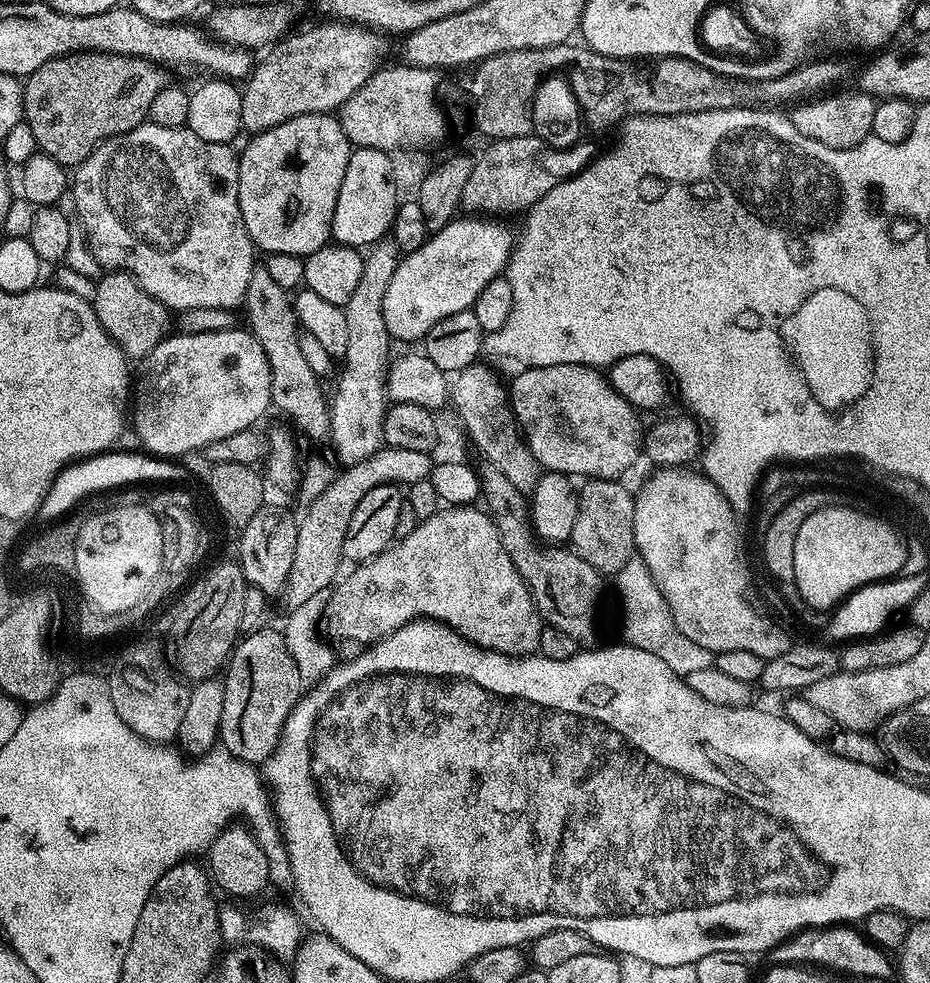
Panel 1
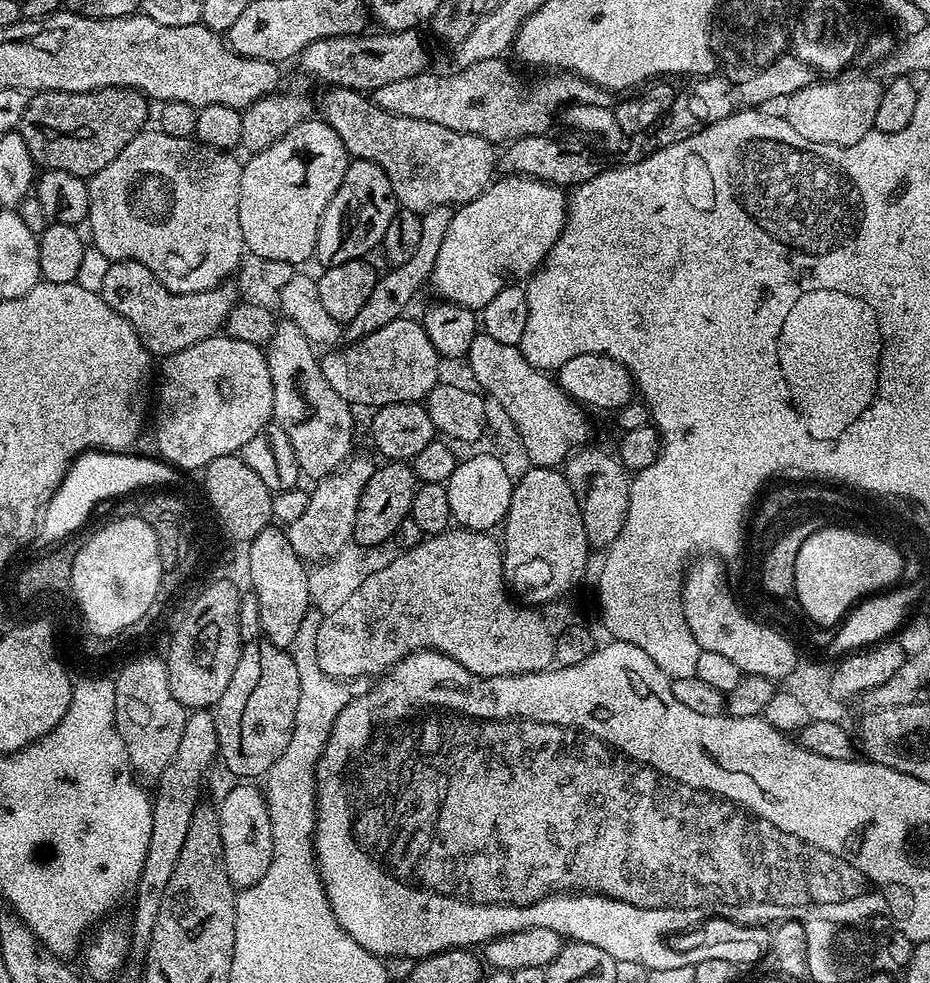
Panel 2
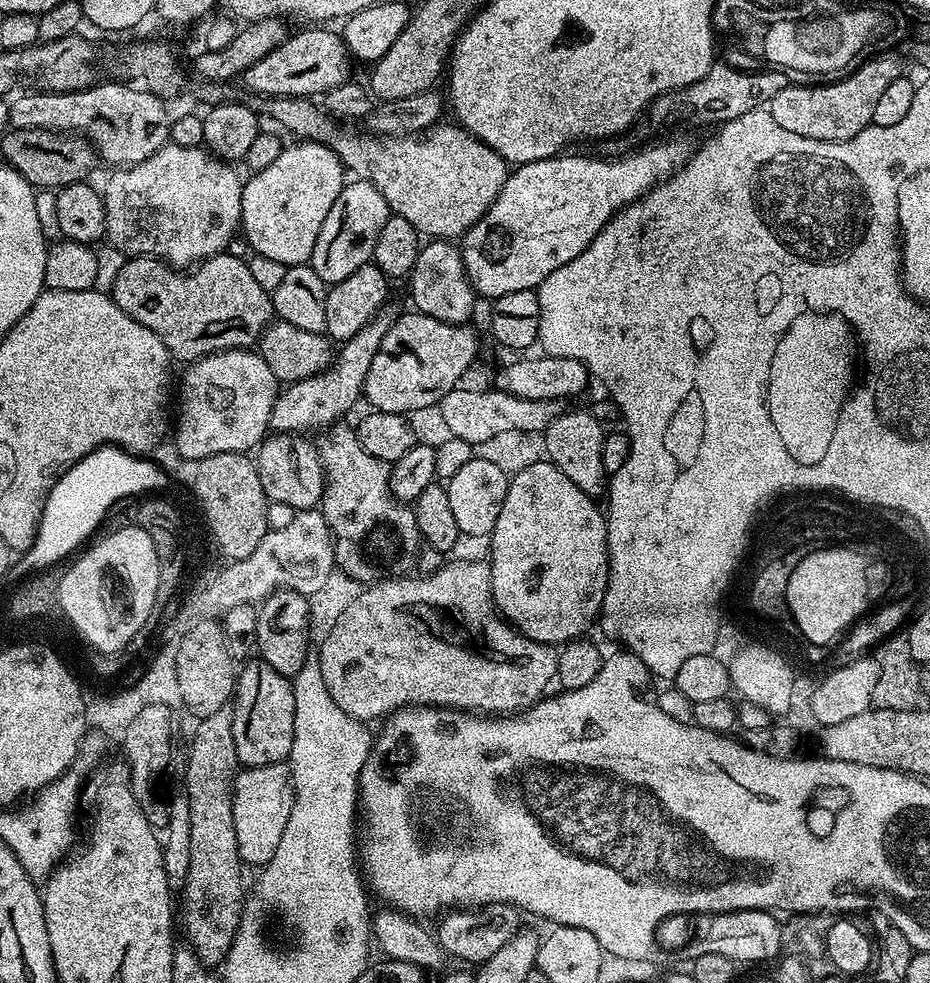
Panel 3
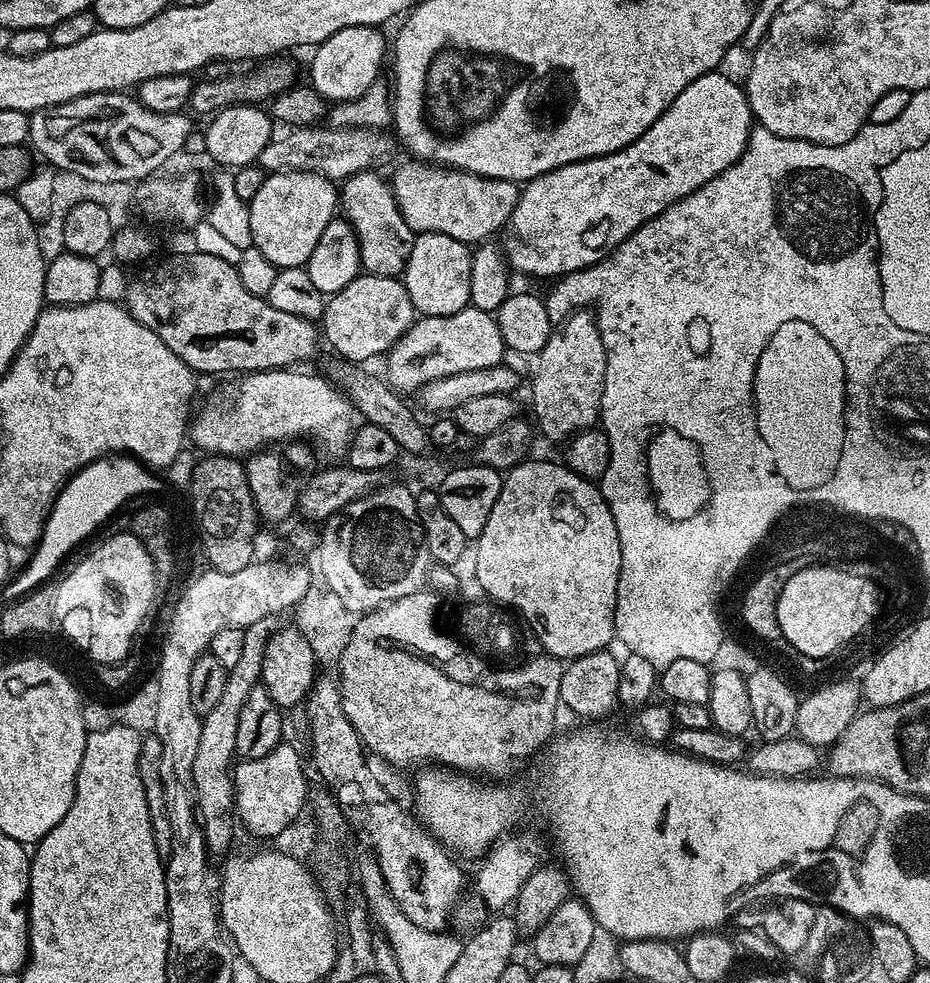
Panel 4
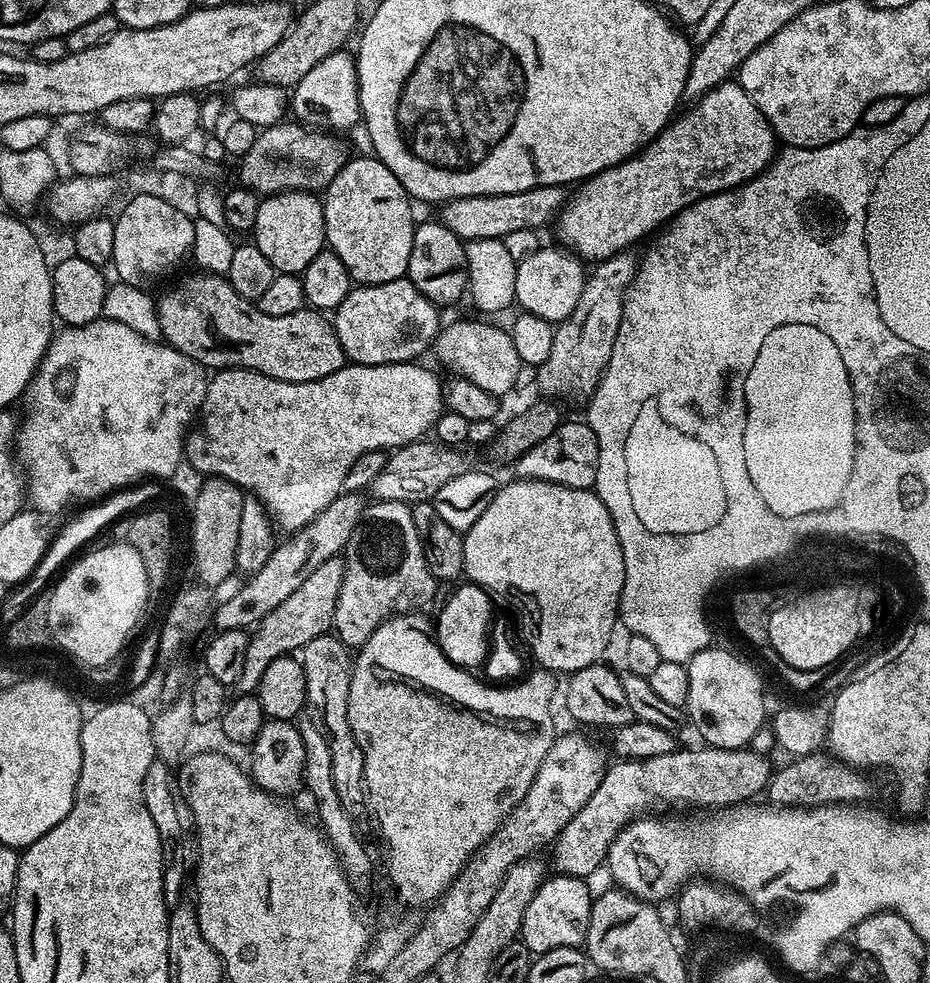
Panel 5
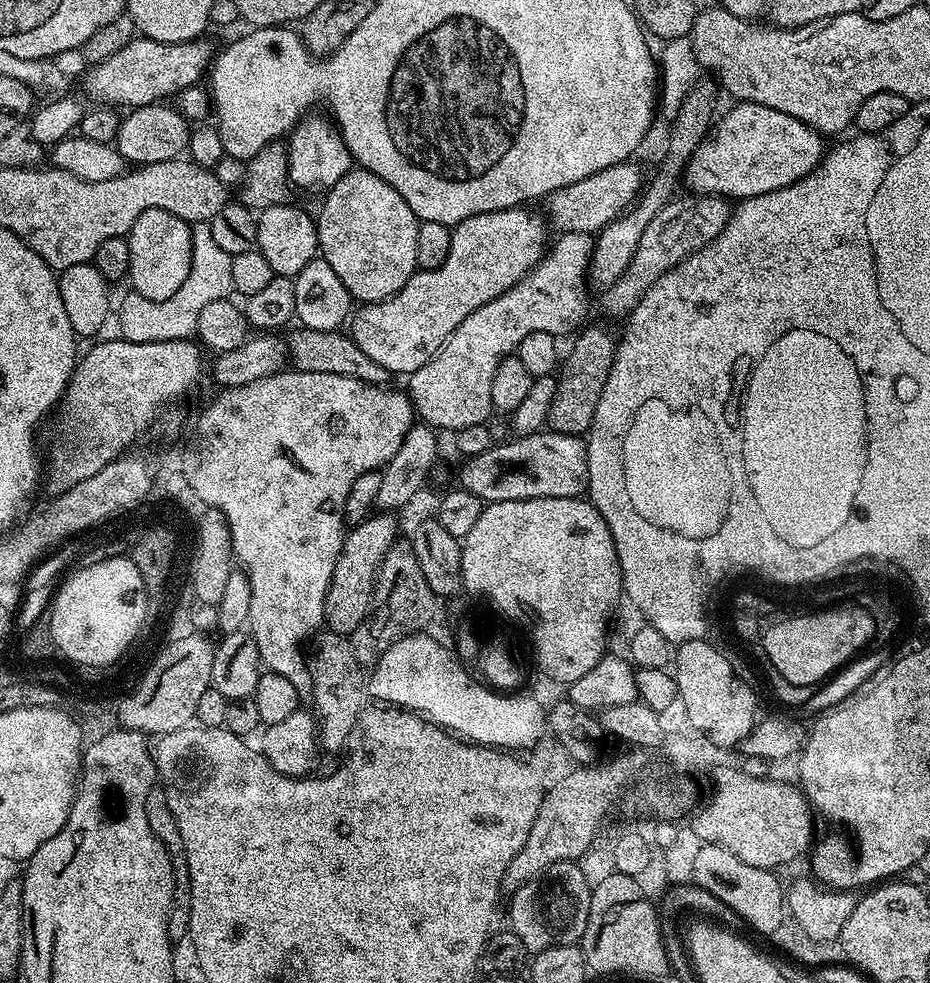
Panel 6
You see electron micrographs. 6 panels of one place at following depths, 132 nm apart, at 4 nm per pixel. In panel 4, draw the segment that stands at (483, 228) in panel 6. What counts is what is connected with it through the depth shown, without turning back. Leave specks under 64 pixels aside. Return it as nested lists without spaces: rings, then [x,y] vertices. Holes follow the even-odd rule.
[[[361,274],[342,286],[342,290],[327,297],[322,317],[322,336],[328,339],[329,346],[336,351],[333,353],[339,359],[368,362],[364,360],[372,360],[380,355],[383,357],[392,349],[408,332],[417,316],[403,279]]]

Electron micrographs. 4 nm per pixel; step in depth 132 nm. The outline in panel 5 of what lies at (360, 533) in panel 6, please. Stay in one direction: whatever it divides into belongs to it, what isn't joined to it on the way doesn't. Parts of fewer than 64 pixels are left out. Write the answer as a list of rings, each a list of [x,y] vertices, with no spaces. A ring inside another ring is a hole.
[[[340,556],[322,562],[322,566],[312,569],[312,573],[290,594],[290,598],[275,606],[266,614],[248,637],[246,663],[242,666],[242,678],[238,678],[235,687],[241,693],[255,693],[262,682],[262,674],[266,674],[266,666],[274,662],[274,658],[282,658],[289,654],[299,653],[314,638],[325,635],[333,627],[336,619],[336,608],[340,602],[340,591],[344,585],[346,564]]]

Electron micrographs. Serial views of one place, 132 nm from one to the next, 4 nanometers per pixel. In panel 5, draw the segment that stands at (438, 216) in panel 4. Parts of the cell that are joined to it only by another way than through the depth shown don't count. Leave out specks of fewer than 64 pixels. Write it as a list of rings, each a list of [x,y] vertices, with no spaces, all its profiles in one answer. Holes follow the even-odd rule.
[[[561,185],[540,186],[518,194],[501,196],[471,196],[465,200],[449,200],[443,205],[442,222],[453,234],[467,242],[478,239],[509,238],[515,232],[524,232],[527,228],[540,228],[557,219],[560,209],[566,203],[566,192]]]

